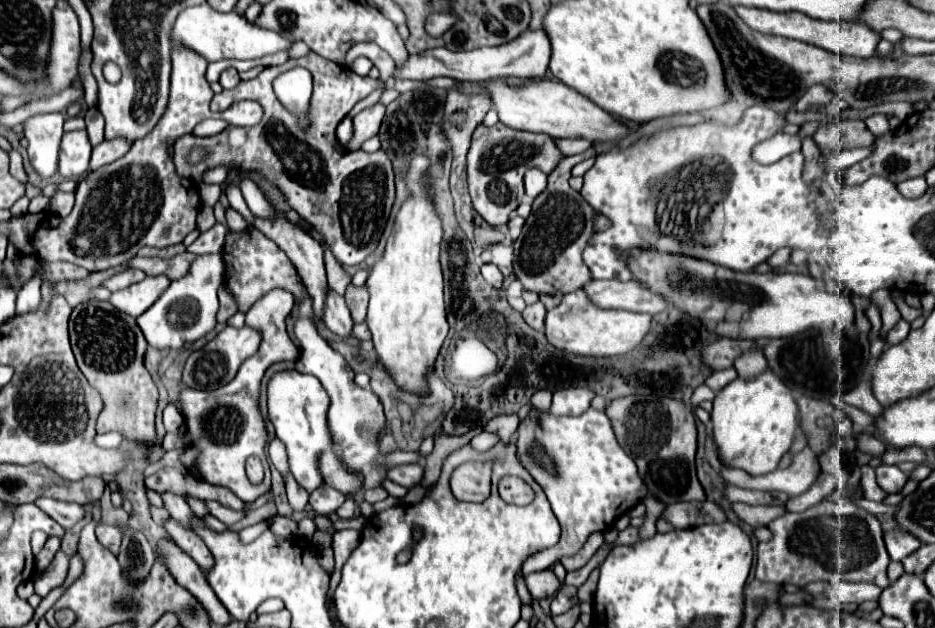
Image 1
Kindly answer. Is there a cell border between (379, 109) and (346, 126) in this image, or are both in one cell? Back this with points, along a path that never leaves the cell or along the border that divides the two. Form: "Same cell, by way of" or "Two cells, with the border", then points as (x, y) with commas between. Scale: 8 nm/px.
Two cells, with the border (347, 148), (350, 144), (350, 141), (352, 140), (352, 137), (355, 135), (352, 119)

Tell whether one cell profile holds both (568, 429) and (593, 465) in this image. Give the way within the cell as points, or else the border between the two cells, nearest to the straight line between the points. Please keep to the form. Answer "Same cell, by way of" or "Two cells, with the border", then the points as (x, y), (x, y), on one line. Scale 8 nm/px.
Same cell, by way of (582, 448)

